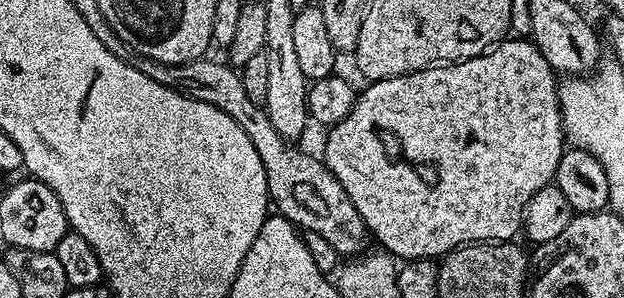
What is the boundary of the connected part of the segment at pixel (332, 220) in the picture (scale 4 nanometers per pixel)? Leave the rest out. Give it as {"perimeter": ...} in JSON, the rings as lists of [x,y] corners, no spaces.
{"perimeter":[[[133,56],[130,63],[136,67],[141,74],[148,75],[156,83],[166,86],[170,90],[176,91],[178,94],[184,95],[186,98],[196,99],[198,102],[208,103],[217,109],[224,111],[229,118],[232,118],[243,128],[244,133],[252,141],[252,147],[256,148],[256,153],[260,157],[260,161],[264,163],[265,178],[268,179],[269,195],[275,210],[283,217],[289,219],[296,227],[303,232],[313,231],[316,235],[321,235],[332,247],[335,247],[339,256],[354,257],[361,254],[364,250],[364,239],[369,236],[369,229],[360,217],[360,213],[352,204],[352,199],[348,198],[348,193],[341,186],[340,181],[332,175],[332,171],[327,167],[326,163],[318,156],[318,158],[300,151],[291,142],[287,142],[276,131],[276,127],[272,126],[271,120],[263,106],[260,106],[248,97],[248,93],[244,90],[244,83],[241,74],[229,64],[225,62],[218,63],[210,61],[209,58],[198,58],[189,61],[186,64],[162,64],[158,60],[148,59],[147,57]]]}

